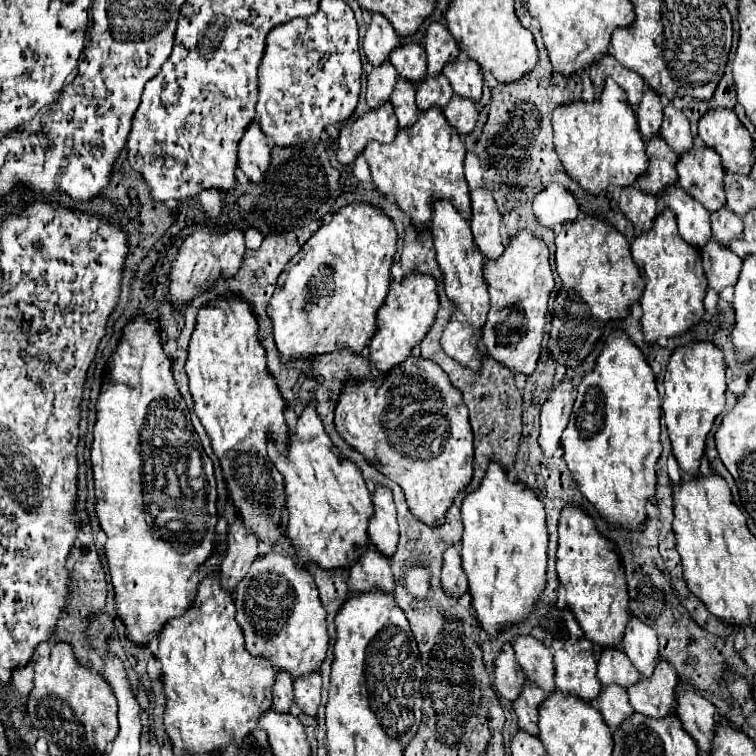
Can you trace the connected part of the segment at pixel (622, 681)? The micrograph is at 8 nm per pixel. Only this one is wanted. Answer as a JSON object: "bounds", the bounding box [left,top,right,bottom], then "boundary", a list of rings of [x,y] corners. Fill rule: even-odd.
{"bounds":[597,646,639,688],"boundary":[[[607,646],[599,652],[597,658],[597,678],[603,686],[619,684],[627,688],[639,680],[639,672],[623,650]]]}

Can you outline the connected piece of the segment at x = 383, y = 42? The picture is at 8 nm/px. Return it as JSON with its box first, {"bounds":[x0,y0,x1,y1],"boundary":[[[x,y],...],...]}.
{"bounds":[363,14,399,66],"boundary":[[[371,14],[371,22],[367,26],[367,34],[363,38],[363,50],[367,60],[373,66],[383,64],[389,58],[389,52],[399,46],[399,36],[395,34],[391,22],[381,14]]]}

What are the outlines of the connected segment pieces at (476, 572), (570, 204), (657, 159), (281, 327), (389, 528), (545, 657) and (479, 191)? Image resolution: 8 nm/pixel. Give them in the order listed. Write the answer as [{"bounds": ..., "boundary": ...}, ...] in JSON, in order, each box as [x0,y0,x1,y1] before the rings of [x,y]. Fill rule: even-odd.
[{"bounds":[461,460,547,636],"boundary":[[[493,460],[481,486],[463,500],[461,518],[461,558],[475,616],[491,636],[497,636],[501,628],[527,618],[545,586],[547,524],[543,502],[535,490],[525,482],[511,480],[509,472]]]},{"bounds":[533,182,581,230],"boundary":[[[551,182],[533,198],[533,212],[541,226],[555,230],[563,222],[575,220],[581,210],[575,196],[567,192],[567,188],[563,188],[559,182]]]},{"bounds":[637,134,677,194],"boundary":[[[657,134],[655,138],[651,138],[651,142],[647,142],[647,156],[649,156],[649,168],[647,174],[641,180],[637,180],[637,186],[643,192],[659,194],[667,184],[677,182],[677,170],[675,170],[677,154]]]},{"bounds":[267,202,395,360],"boundary":[[[353,202],[333,214],[287,262],[267,308],[283,360],[307,358],[337,348],[361,352],[377,326],[375,314],[389,290],[389,268],[395,250],[395,224],[379,206]]]},{"bounds":[369,484,399,558],"boundary":[[[383,484],[375,486],[373,490],[373,516],[369,522],[369,538],[387,558],[393,556],[399,540],[397,512],[393,504],[393,494]]]},{"bounds":[513,634,555,694],"boundary":[[[531,634],[515,636],[513,650],[525,676],[531,678],[537,686],[541,686],[545,694],[551,694],[555,690],[555,684],[553,684],[555,670],[553,670],[551,650]]]},{"bounds":[471,186,503,258],"boundary":[[[485,186],[471,190],[471,230],[475,236],[475,244],[485,254],[485,258],[499,258],[503,252],[501,240],[501,214],[497,210],[497,202],[493,192]]]}]

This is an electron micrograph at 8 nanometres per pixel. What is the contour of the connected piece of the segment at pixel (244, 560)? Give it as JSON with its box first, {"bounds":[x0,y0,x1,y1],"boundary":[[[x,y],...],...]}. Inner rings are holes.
{"bounds":[221,512,257,592],"boundary":[[[239,512],[229,524],[227,532],[227,554],[221,564],[221,586],[227,592],[233,592],[237,582],[247,574],[251,560],[257,556],[257,538],[253,534],[247,534],[247,526],[243,518],[239,518]]]}

